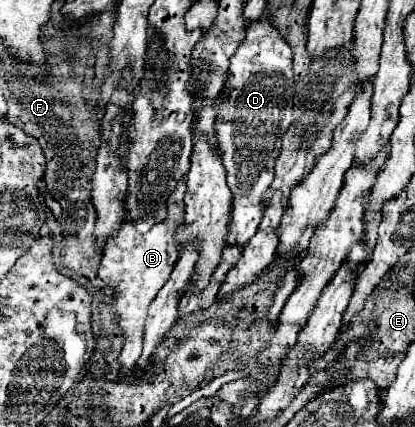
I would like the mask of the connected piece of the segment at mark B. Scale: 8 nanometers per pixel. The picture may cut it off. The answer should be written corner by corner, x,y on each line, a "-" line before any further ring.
186,180
178,182
176,190
168,196
166,218
162,222
154,224
146,234
140,234
136,230
134,220
126,214
118,232
106,240
98,274
116,292
114,312
120,318
120,328
126,338
126,344
118,358
124,370
132,370
132,366
138,362
138,358
142,354
142,346
144,346
144,324
148,318
148,308
176,266
180,246
174,236
176,236
178,226
184,226
184,214
186,214
184,212
184,194
186,194

